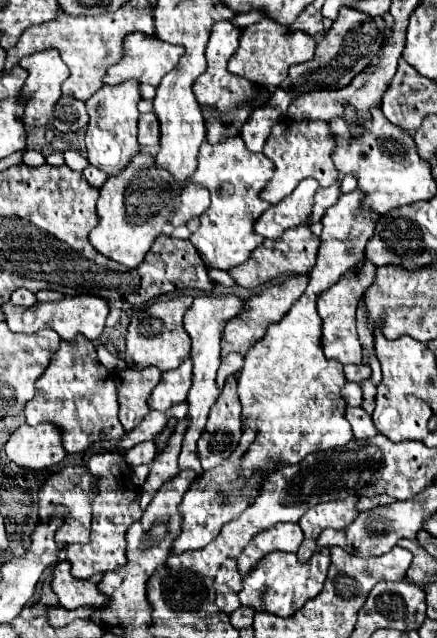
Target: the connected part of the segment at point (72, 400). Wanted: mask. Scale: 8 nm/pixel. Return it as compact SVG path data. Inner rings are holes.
M77 334L71 342L61 342L61 348L53 354L47 370L35 384L35 396L25 404L27 424L53 422L61 426L65 438L65 450L69 454L85 452L95 442L115 440L125 434L117 418L117 390L109 370L97 360L93 342Z

